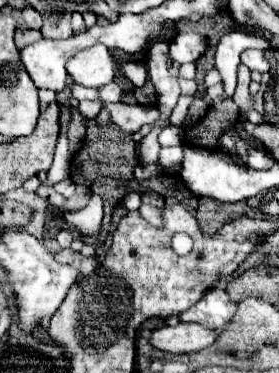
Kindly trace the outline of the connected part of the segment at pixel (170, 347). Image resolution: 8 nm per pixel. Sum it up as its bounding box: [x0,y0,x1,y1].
[151,323,219,353]

